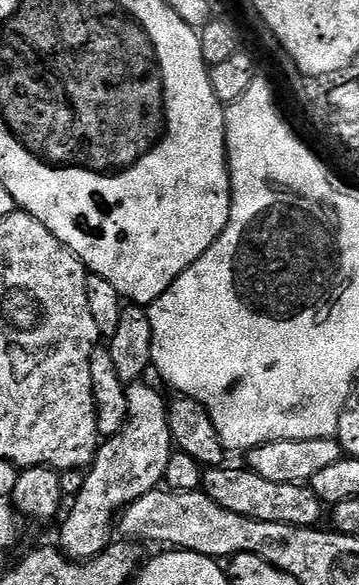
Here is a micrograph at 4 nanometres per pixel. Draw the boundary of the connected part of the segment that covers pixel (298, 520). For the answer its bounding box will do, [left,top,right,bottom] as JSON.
[201,465,325,528]

